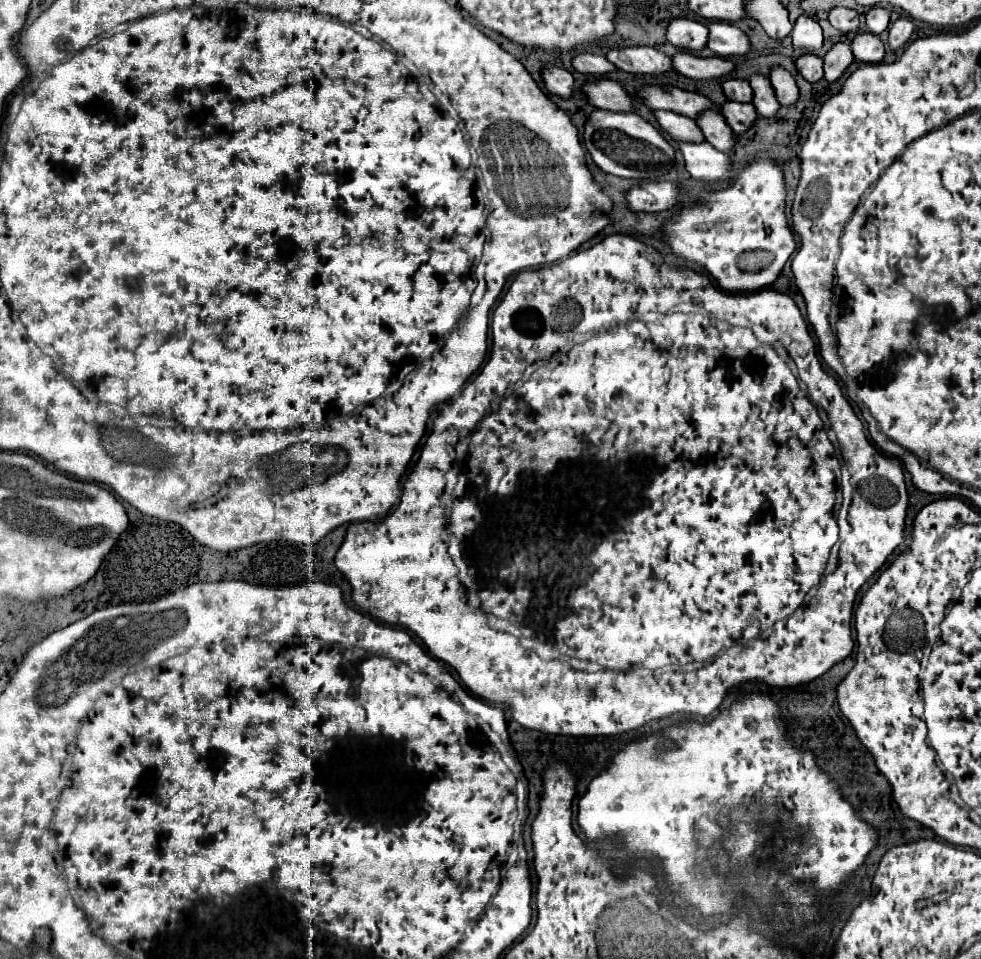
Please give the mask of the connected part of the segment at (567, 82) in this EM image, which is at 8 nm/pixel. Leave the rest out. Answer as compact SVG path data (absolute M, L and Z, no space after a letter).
M552 66L552 68L542 70L542 78L544 78L546 90L550 94L556 94L556 96L566 98L566 100L572 98L572 94L574 94L574 78L572 78L572 74L568 70Z

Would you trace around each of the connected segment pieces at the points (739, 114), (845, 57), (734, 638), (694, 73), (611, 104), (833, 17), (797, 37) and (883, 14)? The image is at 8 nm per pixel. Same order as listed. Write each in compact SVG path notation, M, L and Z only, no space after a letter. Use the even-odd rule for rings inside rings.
M724 102L722 104L722 116L728 120L736 136L746 134L754 122L758 120L754 104L736 104L736 102Z
M836 44L826 56L824 56L824 78L828 82L836 82L846 68L854 62L854 54L848 44Z
M612 234L606 236L600 244L574 252L562 262L538 270L522 270L516 274L514 282L492 314L492 350L488 362L482 366L478 376L468 382L468 386L464 386L460 396L454 396L448 406L442 408L442 414L434 418L432 434L422 448L420 460L406 478L398 508L386 516L384 522L362 522L360 526L350 526L342 546L334 556L334 564L350 582L352 602L358 608L374 616L378 622L412 630L426 644L432 656L444 660L458 672L462 682L474 694L488 702L508 704L512 718L524 729L564 736L608 736L628 732L652 720L668 718L674 714L706 718L724 702L730 690L740 688L742 684L760 682L774 688L806 684L850 656L854 648L850 622L856 594L904 542L906 508L908 492L904 486L900 462L880 454L868 442L864 426L844 398L838 382L834 376L824 372L816 356L814 340L810 338L792 296L774 288L746 294L726 292L700 272L668 266L664 262L664 254L660 254L654 246L640 242L634 236ZM792 372L798 372L800 380L806 382L808 391L798 386L798 380ZM456 443L469 443L465 457L457 457ZM836 453L844 456L852 474L850 482L856 492L848 512L852 532L842 542L838 568L832 573L826 573L824 570L828 566L830 550L838 542L836 516L842 506L842 468ZM455 466L460 469L460 476L452 492L454 504L446 509L438 502L438 496L446 484L446 470ZM590 468L602 468L604 472L584 472ZM486 514L494 514L496 526L486 524ZM460 540L466 548L468 564L476 568L478 580L484 582L484 590L478 588L482 610L492 616L496 616L496 612L500 612L500 616L524 616L522 634L540 640L540 649L526 650L514 636L488 628L484 612L468 606L468 593L458 578L460 568L455 563L460 558L464 561ZM818 582L816 596L808 605L804 605L804 609L800 608L808 590ZM796 608L799 609L788 620L776 622L784 616L790 616Z
M678 52L676 56L672 56L672 62L680 74L692 80L716 80L730 74L736 68L734 62L728 58L720 58L720 56L700 58L690 52Z
M598 80L588 82L584 86L584 94L588 102L600 110L610 112L634 112L634 96L626 92L626 88L614 80Z
M832 8L830 14L828 14L828 20L836 30L852 32L852 30L858 28L860 16L858 16L856 10L850 10L850 8Z
M800 16L794 24L792 30L792 42L796 48L804 48L808 52L816 52L822 48L822 28L816 20L812 20L810 16Z
M876 6L866 12L866 26L872 34L876 34L876 36L882 34L888 28L888 24L890 24L890 12L886 8Z

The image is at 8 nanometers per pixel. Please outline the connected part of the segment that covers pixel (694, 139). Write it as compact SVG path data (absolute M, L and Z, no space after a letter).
M656 110L654 114L658 118L658 126L664 132L668 132L674 140L690 142L690 144L702 144L706 140L702 130L698 128L698 124L692 118L674 114L674 112L666 112L666 110Z

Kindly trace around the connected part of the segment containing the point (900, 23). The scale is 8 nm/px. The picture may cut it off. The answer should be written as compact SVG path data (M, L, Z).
M898 18L898 20L890 26L890 38L888 38L890 46L892 46L892 48L904 46L904 44L910 40L912 30L914 30L914 26L912 26L912 22L910 22L908 18Z

